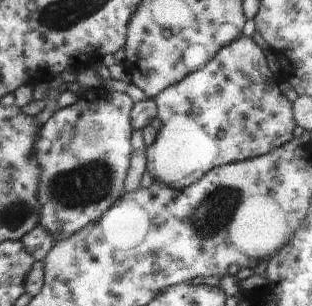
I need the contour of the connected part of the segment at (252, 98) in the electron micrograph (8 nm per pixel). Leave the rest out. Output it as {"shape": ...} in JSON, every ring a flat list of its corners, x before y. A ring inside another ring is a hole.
{"shape":[[242,33,223,46,203,67,160,91,154,100,162,124,155,141,146,149,146,170,155,181,176,190,199,181,214,167,269,153,294,138,296,121,292,101,279,90,261,46]]}

